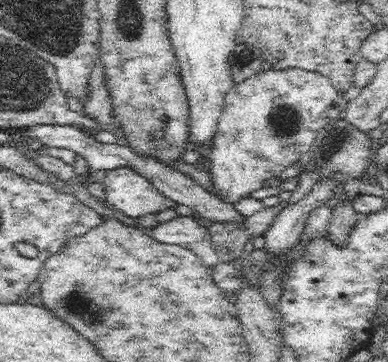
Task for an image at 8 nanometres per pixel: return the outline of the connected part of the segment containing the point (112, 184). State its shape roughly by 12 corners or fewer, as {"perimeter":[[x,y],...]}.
{"perimeter":[[128,165],[99,177],[129,217],[157,214],[164,193]]}

